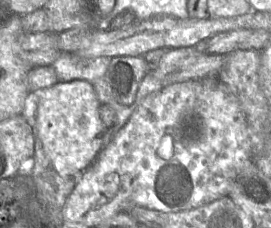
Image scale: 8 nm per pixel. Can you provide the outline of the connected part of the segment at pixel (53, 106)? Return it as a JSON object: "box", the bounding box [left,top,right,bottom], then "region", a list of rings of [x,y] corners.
{"box":[34,80,106,179],"region":[[[85,80],[58,81],[35,93],[38,107],[34,123],[34,144],[35,138],[38,138],[52,166],[61,176],[79,179],[106,145],[106,129],[99,115],[101,103],[93,84]]]}

